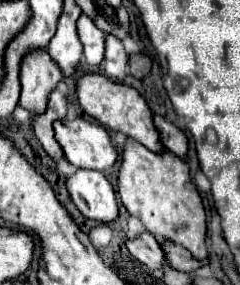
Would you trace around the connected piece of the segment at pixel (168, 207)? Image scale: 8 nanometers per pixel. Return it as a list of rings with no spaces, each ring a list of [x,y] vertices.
[[[127,139],[123,149],[123,163],[119,169],[119,197],[125,209],[131,215],[137,215],[155,239],[173,241],[191,251],[195,259],[207,259],[205,209],[183,159],[171,151],[157,155],[141,143]]]

